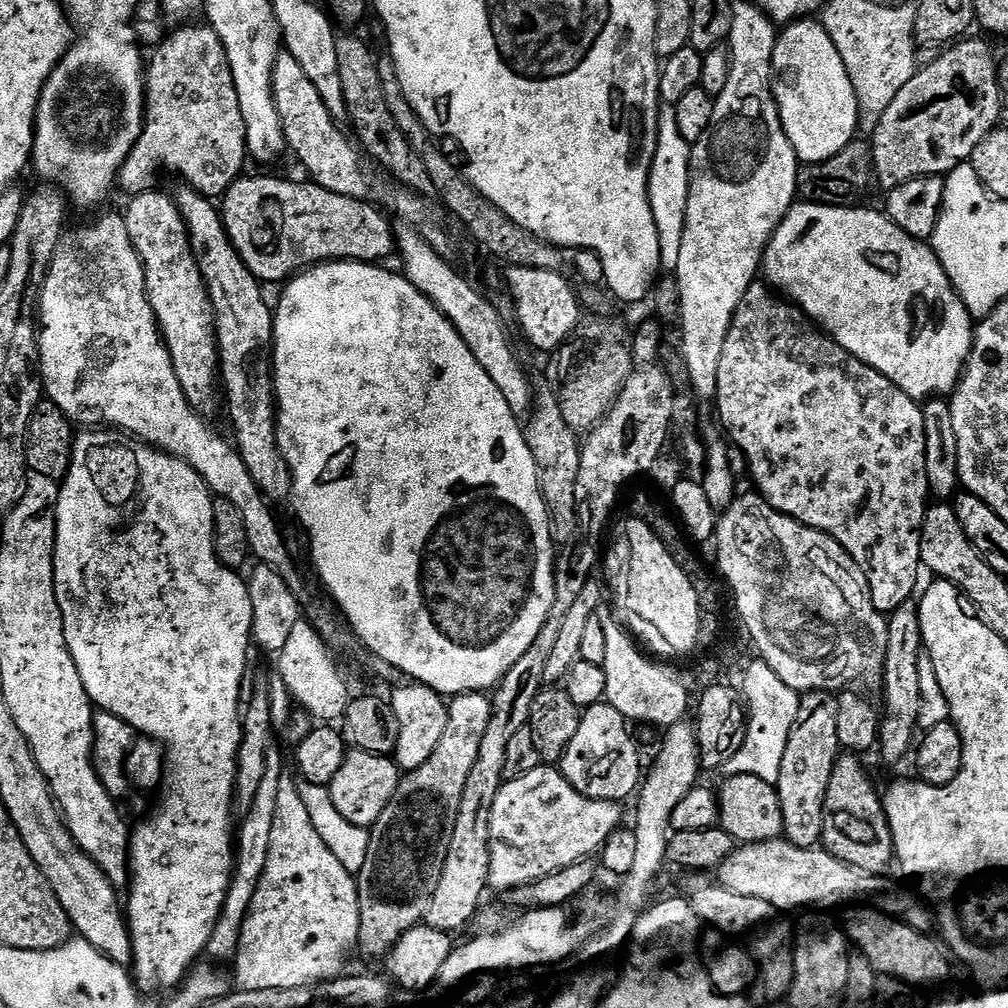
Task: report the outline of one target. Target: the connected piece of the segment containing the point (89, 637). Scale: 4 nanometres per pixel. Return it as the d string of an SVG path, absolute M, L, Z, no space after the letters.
M84 430L72 441L72 461L60 484L56 503L56 549L54 550L54 586L56 601L64 619L66 646L78 666L82 686L97 709L122 718L137 733L160 741L170 757L170 771L166 776L168 789L160 796L156 809L130 832L128 866L130 883L126 919L132 936L132 963L136 987L141 993L156 994L159 988L173 989L189 973L197 961L198 950L207 945L212 927L223 906L224 895L232 878L234 861L234 797L236 795L236 752L243 738L240 683L248 664L248 644L252 636L252 604L245 577L228 568L215 554L214 493L208 484L184 461L183 456L172 456L119 430Z

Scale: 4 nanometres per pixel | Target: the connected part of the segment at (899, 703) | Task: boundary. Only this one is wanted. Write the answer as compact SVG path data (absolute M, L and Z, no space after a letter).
M909 600L896 608L888 618L887 658L883 664L880 683L882 689L884 688L884 708L882 704L878 737L878 752L881 752L883 760L888 764L898 763L908 750L911 751L914 744L920 704L918 656L921 651L923 651L923 640L919 607L915 601Z

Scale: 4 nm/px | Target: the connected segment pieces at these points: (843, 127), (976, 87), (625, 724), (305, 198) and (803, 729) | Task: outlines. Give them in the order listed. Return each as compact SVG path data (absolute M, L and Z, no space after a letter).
M819 19L793 20L777 35L772 54L771 82L772 98L776 101L786 138L796 151L797 161L805 164L826 162L826 158L834 158L834 154L838 154L842 146L857 139L860 112L858 98L847 74L847 66L843 64L837 47Z
M961 39L945 47L936 61L917 70L881 114L877 129L870 137L870 164L874 169L875 179L877 176L884 186L893 188L919 176L947 176L958 165L969 163L978 142L982 142L982 138L1001 123L1002 97L998 81L998 59L996 60L986 41L968 39Z
M606 702L591 704L588 708L583 709L578 730L574 734L574 738L570 738L570 746L558 761L558 767L564 777L579 792L595 800L620 802L623 801L623 796L628 796L631 792L633 795L641 783L642 768L640 772L640 752L636 749L636 740L628 733L628 728L630 728L629 721L625 720L622 714L618 714L618 710L614 710L614 706L610 706Z
M240 175L224 191L222 219L234 250L238 250L242 262L246 262L246 266L255 274L257 280L269 280L270 283L279 285L318 264L338 260L375 264L387 261L384 259L397 251L394 226L391 226L388 222L389 217L375 203L350 198L346 194L334 194L334 190L326 190L311 182L299 184L296 180L279 180L276 176L248 175Z
M825 689L803 693L788 732L775 782L785 837L808 847L813 847L821 839L825 788L839 754L835 695Z

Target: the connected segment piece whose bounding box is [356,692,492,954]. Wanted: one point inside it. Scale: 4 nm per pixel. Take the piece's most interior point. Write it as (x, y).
(406, 843)

